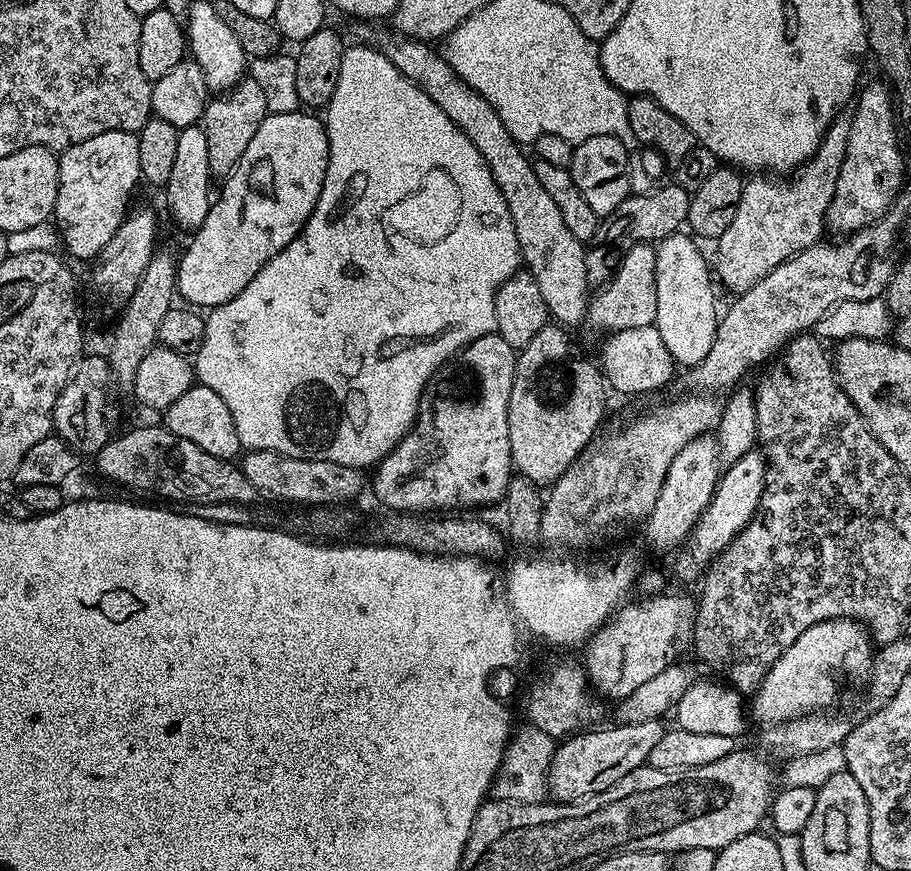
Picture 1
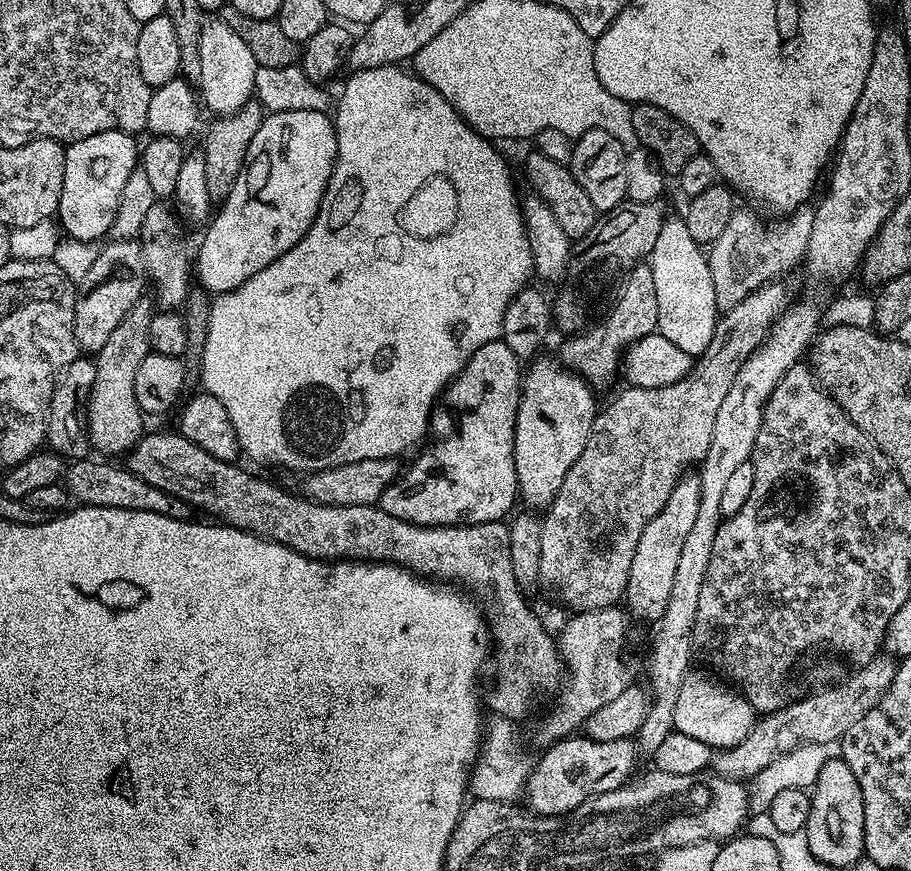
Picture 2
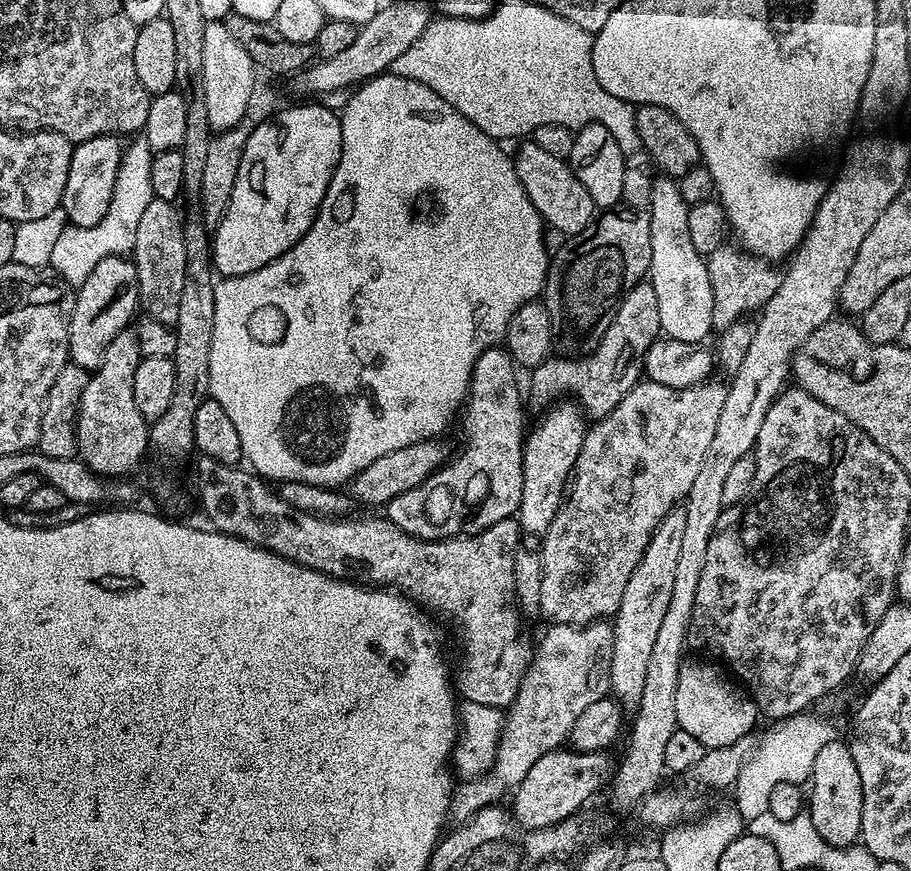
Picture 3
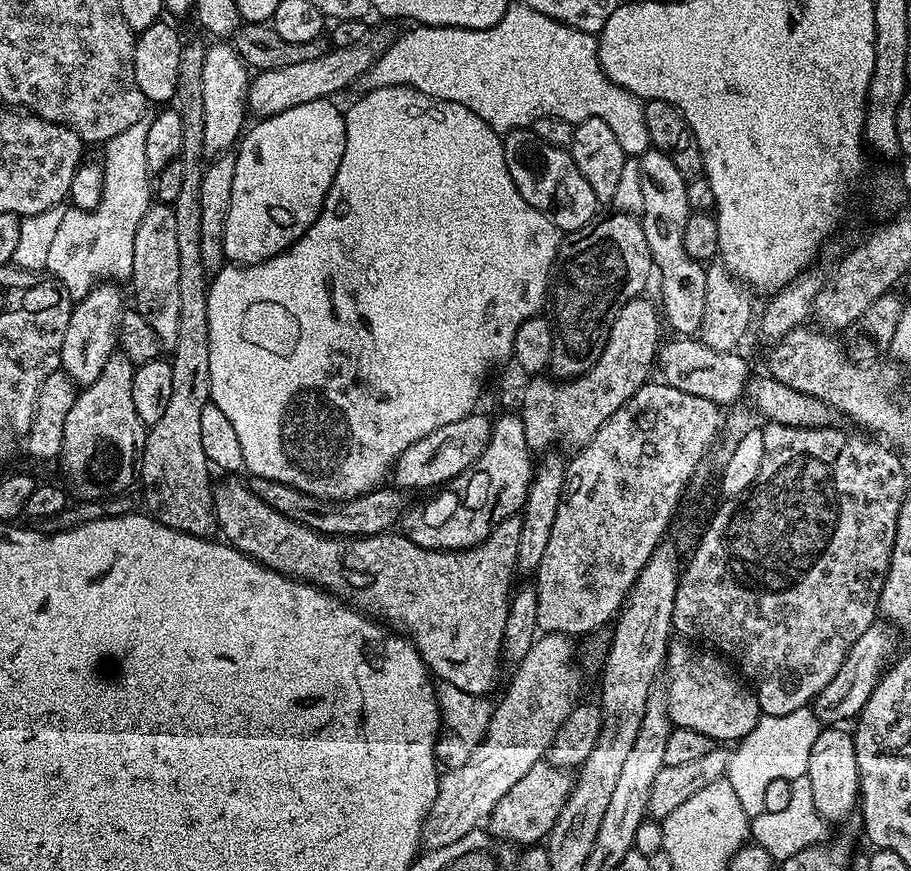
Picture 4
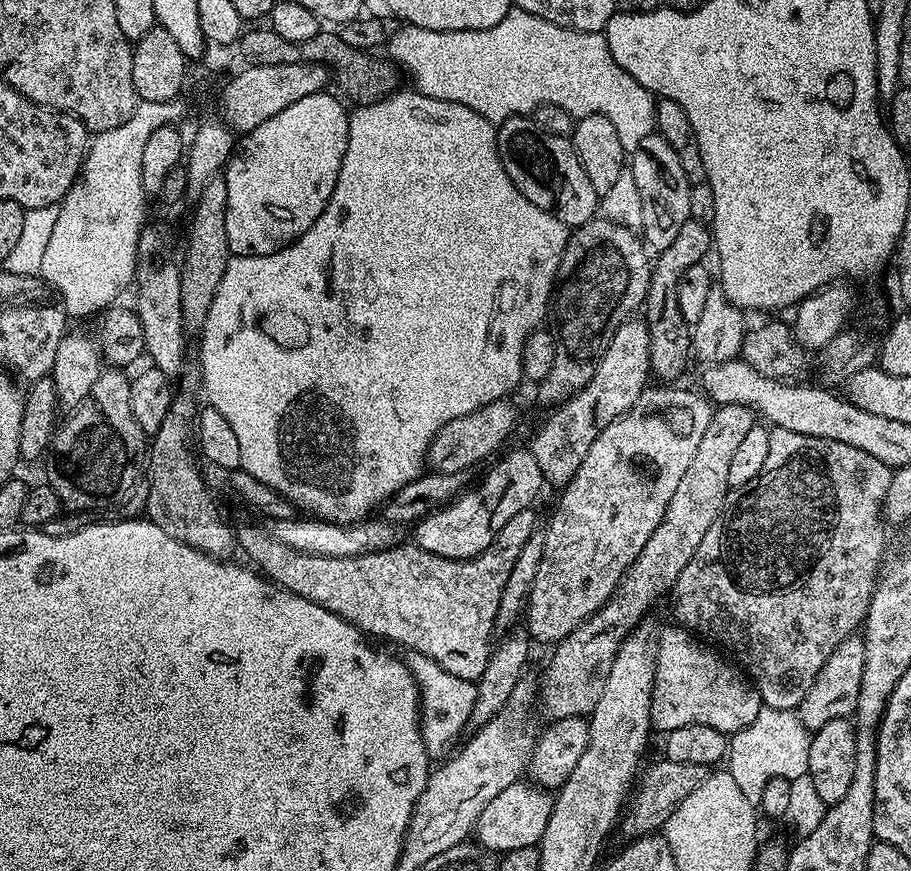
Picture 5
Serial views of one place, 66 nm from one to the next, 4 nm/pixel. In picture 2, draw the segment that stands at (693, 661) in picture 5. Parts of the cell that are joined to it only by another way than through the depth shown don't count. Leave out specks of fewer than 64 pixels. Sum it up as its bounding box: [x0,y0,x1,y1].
[674,671,758,750]

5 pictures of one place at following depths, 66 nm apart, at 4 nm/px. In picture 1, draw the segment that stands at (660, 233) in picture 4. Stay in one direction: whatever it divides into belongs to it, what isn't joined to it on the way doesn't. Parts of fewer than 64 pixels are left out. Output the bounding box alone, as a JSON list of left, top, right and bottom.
[655,231,718,366]

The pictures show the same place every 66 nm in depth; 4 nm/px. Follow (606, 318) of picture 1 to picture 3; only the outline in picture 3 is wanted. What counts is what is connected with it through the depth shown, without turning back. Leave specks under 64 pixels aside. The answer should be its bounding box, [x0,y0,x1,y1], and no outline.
[526,282,661,417]

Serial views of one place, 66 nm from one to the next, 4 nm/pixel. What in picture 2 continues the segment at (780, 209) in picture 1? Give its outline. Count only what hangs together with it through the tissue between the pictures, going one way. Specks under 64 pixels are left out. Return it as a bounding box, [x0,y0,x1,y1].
[706,206,814,310]

